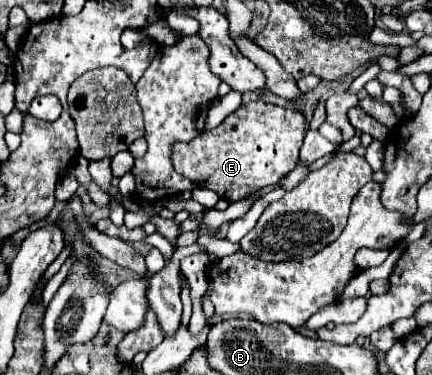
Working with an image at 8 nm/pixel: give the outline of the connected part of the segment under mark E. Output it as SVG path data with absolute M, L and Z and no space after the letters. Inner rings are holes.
M250 101L230 113L216 129L202 131L188 143L172 149L174 169L198 187L212 189L220 199L236 203L258 189L278 183L298 165L302 139L306 135L306 117L292 107L280 107L268 101Z

